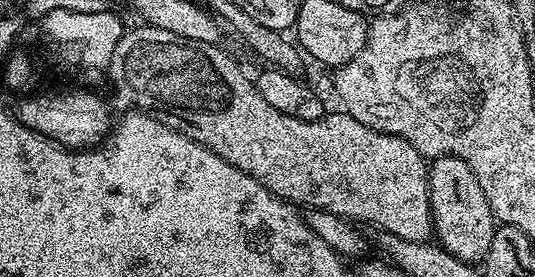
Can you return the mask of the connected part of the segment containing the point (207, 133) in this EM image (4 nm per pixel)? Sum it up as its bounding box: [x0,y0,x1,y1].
[113,25,432,243]

